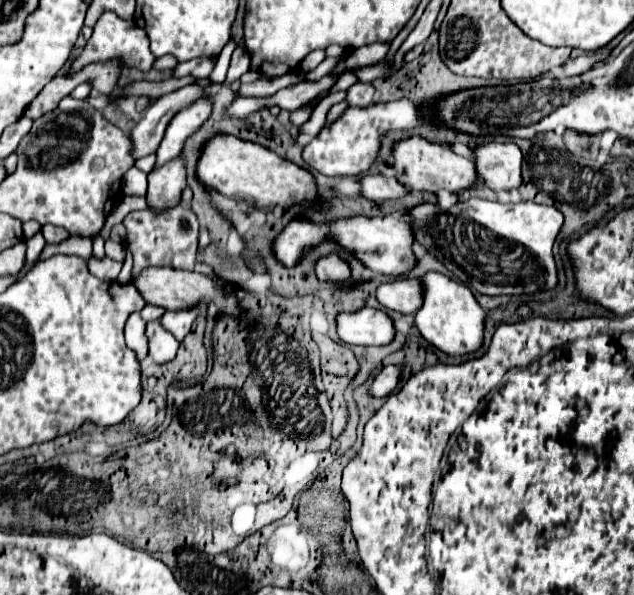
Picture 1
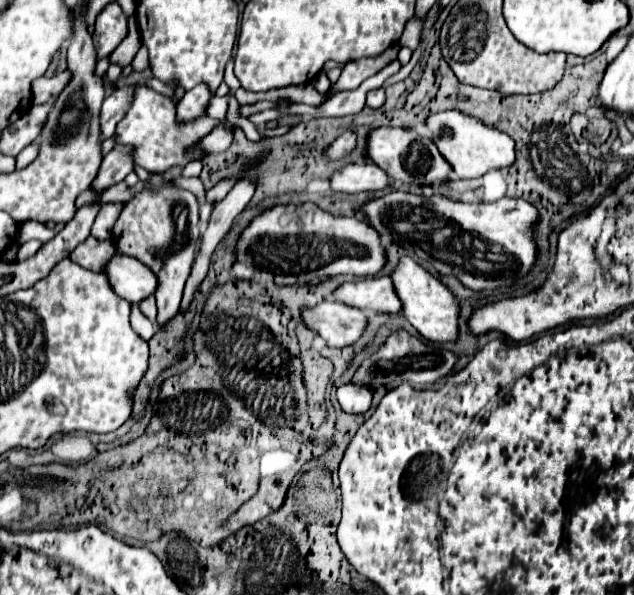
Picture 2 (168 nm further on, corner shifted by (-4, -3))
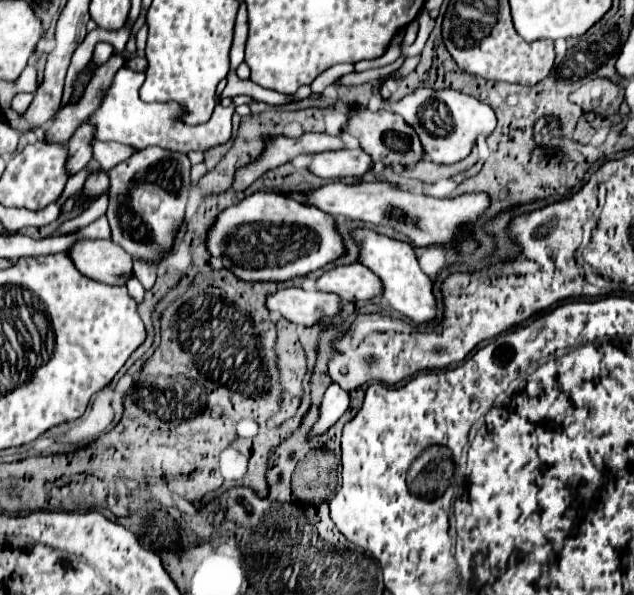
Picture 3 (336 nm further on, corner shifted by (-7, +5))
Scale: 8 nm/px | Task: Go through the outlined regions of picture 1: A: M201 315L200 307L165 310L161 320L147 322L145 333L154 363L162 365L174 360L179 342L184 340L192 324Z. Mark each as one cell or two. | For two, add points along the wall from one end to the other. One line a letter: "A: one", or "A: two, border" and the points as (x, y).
A: two, border (161, 320), (160, 323), (178, 342)

